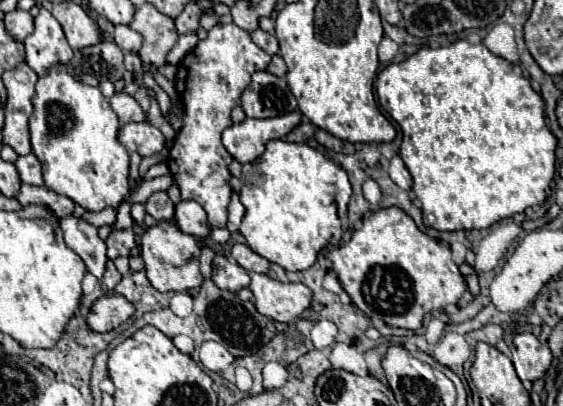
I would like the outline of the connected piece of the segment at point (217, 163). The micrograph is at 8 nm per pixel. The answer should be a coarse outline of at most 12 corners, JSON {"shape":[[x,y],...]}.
{"shape":[[215,25],[177,65],[181,199],[225,227],[231,109],[271,57]]}

